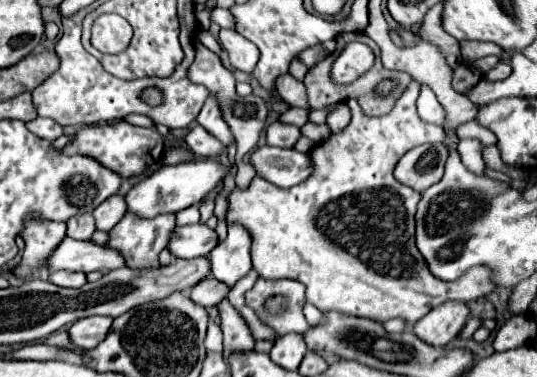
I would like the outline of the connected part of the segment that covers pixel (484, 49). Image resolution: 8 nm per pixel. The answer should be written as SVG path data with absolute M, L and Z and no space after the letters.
M461 43L461 55L467 63L473 63L475 59L481 59L485 55L495 55L501 59L503 49L495 43Z

